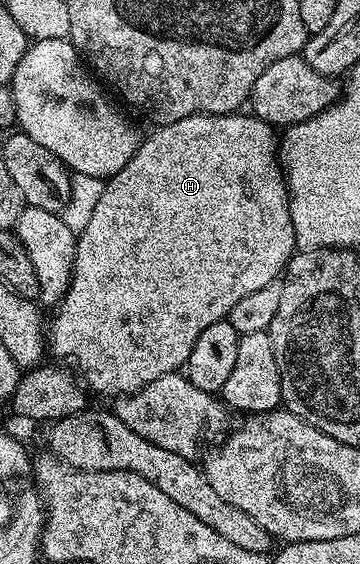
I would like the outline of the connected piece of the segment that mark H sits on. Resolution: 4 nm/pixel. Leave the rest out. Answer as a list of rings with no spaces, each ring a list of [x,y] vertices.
[[[236,111],[189,115],[185,119],[177,119],[177,123],[160,125],[154,132],[148,141],[146,138],[140,144],[127,166],[104,184],[101,199],[97,199],[97,207],[93,207],[93,215],[89,215],[85,231],[78,234],[71,284],[57,306],[59,318],[49,325],[50,352],[52,349],[59,357],[72,357],[79,364],[78,372],[86,388],[92,394],[104,393],[108,399],[136,393],[138,389],[144,389],[149,383],[161,379],[161,375],[182,370],[193,351],[193,343],[197,343],[197,335],[201,335],[205,327],[213,327],[213,323],[230,318],[234,305],[245,299],[245,295],[276,280],[297,252],[289,211],[291,199],[287,196],[287,179],[283,175],[283,166],[279,163],[277,133],[272,126],[250,112]]]

